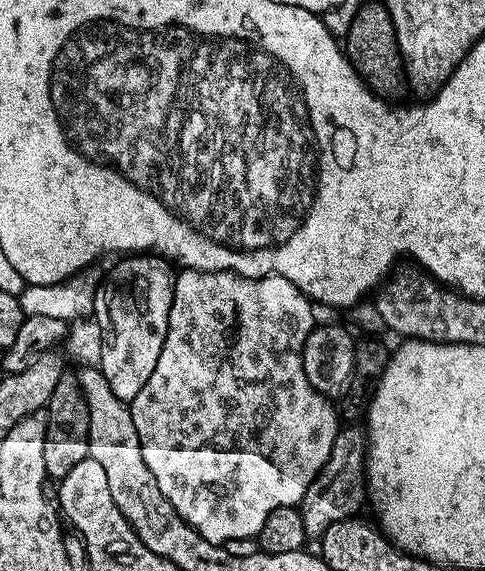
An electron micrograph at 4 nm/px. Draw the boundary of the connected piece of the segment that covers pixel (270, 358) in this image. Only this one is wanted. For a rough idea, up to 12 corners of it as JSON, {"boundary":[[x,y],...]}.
{"boundary":[[176,273],[129,404],[209,543],[300,505],[339,431],[282,276]]}

